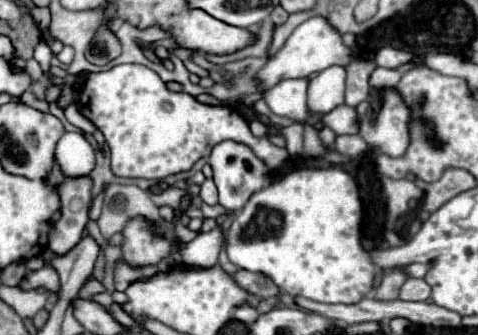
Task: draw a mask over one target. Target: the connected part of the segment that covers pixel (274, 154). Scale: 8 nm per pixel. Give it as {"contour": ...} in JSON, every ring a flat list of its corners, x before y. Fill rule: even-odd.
{"contour":[[119,64,109,70,103,70,103,72,85,72,85,76,87,76,87,80,85,80,83,90,79,92,77,108,87,120,91,120,103,132,105,142,109,144,109,150,111,150,111,170,115,176,163,180,171,174,191,170,197,160,209,158,209,150,213,150,213,146,217,146,217,142,225,142,225,140,233,140,233,142,241,142,241,144,249,146,257,154,257,158,261,158,267,164,267,168,271,168,271,170,281,168,285,164,285,160,289,158,287,150,277,148,275,144,269,142,269,138,253,136,247,120,243,120,243,116,237,110,233,110,229,106,201,104,201,102,197,102,197,98,193,98,187,92,171,92,171,90,167,90,167,86,159,78,159,74,147,66],[167,102,171,104,169,108,165,108]]}

